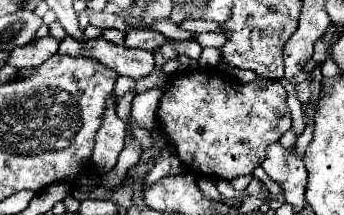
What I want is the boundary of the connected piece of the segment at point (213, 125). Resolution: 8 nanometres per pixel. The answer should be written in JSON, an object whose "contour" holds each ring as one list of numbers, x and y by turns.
{"contour":[[199,69,174,78,158,102,158,120,176,146,178,158,190,170,234,180,252,174,260,166,266,146,280,140,292,120,286,106,286,90,280,82,270,80,268,88,242,86,240,80,218,73]]}

